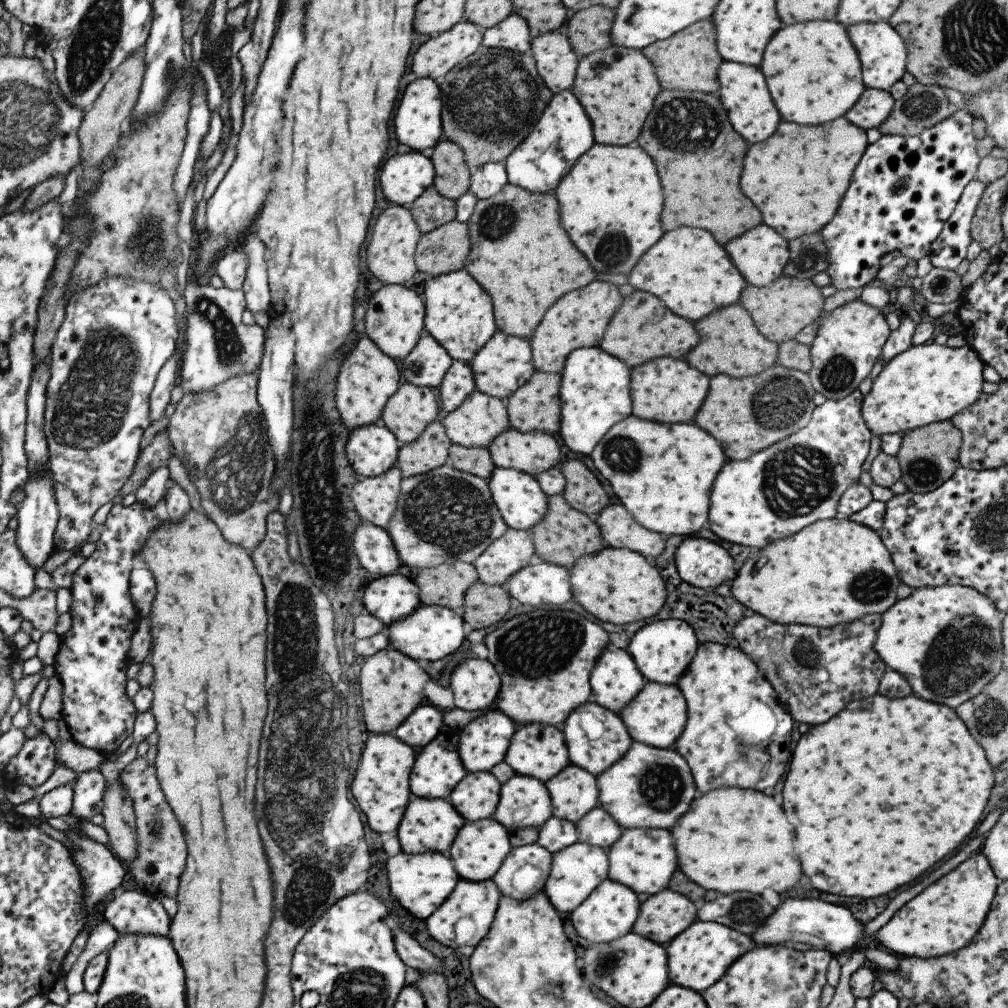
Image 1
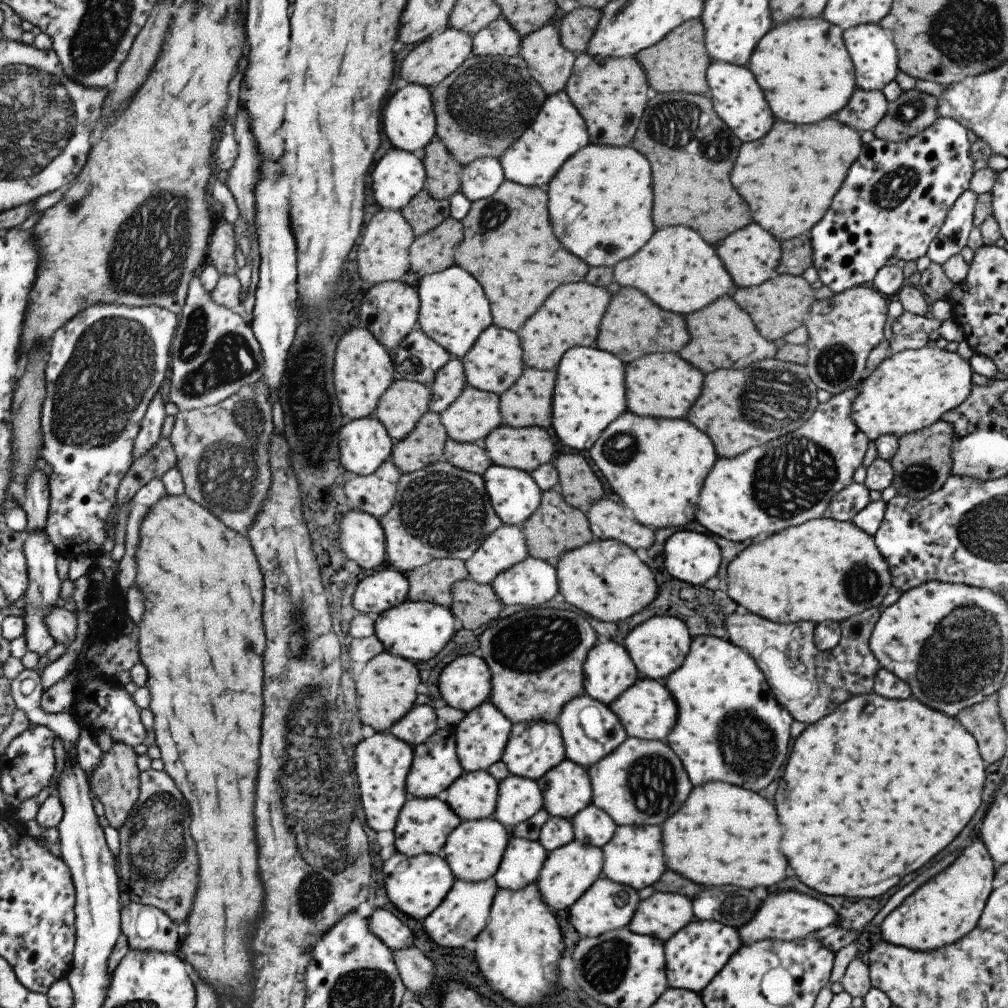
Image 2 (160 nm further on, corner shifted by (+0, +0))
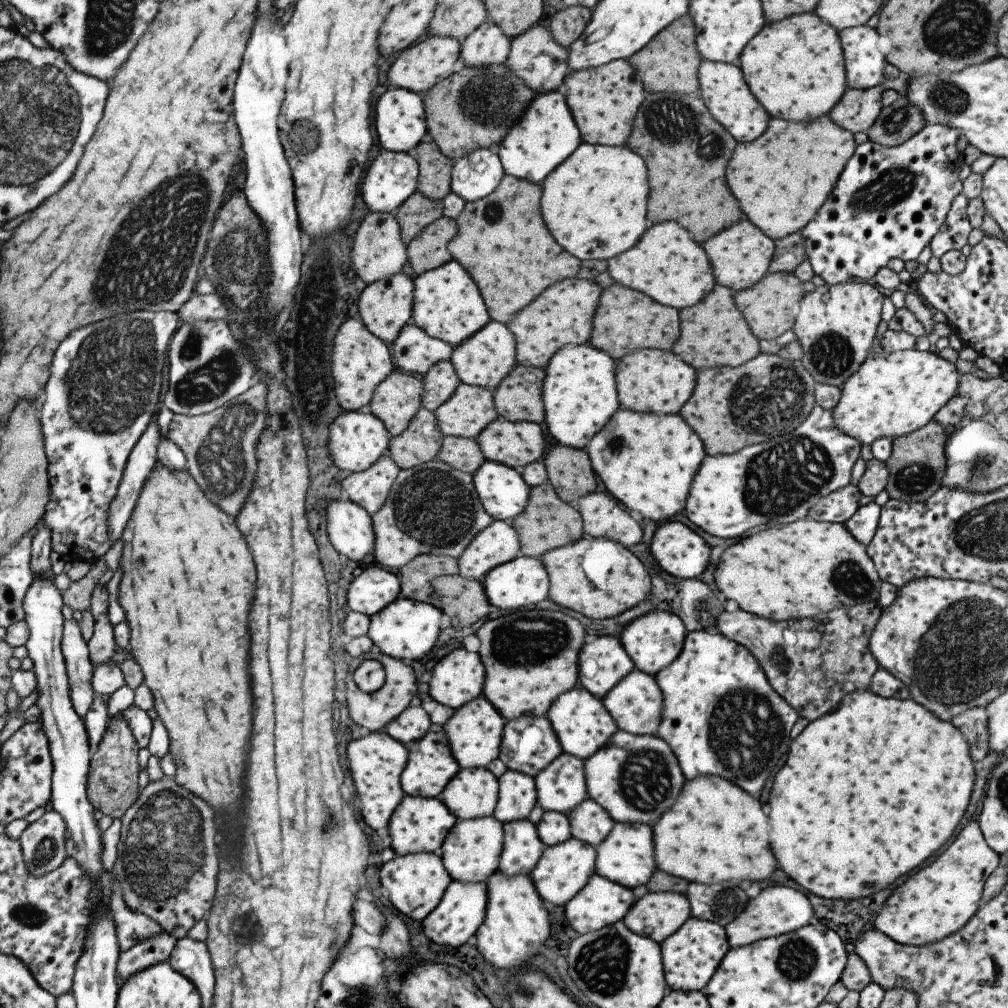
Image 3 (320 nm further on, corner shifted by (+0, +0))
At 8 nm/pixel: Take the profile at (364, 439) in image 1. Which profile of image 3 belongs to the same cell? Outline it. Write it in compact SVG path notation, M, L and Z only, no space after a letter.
M345 411L329 424L325 448L329 450L329 456L333 458L333 468L354 473L367 470L383 454L387 454L389 439L387 429L374 413Z

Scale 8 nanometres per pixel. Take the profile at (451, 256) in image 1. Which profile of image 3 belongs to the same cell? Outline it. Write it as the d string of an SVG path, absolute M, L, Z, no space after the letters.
M441 216L423 227L406 244L407 260L415 274L422 275L452 259L447 243L454 237L455 231L456 222Z

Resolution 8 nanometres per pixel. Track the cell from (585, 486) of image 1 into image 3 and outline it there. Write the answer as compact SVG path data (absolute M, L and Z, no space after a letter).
M557 443L541 459L546 478L556 495L574 505L580 496L593 492L597 482L584 449L574 449Z

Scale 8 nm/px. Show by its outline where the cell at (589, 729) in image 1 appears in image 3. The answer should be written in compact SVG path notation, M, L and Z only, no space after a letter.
M578 685L553 699L545 718L550 722L562 752L581 760L601 748L618 729L600 699Z

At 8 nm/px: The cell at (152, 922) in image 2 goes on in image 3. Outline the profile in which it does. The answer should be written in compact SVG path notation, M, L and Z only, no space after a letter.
M164 930L153 938L143 939L131 950L122 952L118 962L118 981L121 988L134 974L169 961L177 941L178 939Z

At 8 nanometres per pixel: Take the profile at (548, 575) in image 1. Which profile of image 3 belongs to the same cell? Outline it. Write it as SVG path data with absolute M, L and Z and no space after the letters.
M519 555L509 562L494 566L483 575L480 583L489 604L497 606L501 610L514 611L515 609L528 608L548 598L548 576L542 562L539 562L539 559L535 557Z

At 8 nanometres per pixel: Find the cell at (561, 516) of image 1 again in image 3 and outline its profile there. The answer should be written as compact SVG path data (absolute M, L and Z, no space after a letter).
M547 480L528 488L526 507L508 522L518 534L519 555L524 557L539 558L544 552L571 544L583 536L582 518L577 509L573 504L563 502Z

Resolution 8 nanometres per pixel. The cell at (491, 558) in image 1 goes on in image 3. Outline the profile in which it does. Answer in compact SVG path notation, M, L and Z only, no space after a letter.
M491 521L482 528L456 558L458 575L480 582L494 566L519 556L519 539L515 529L506 521Z

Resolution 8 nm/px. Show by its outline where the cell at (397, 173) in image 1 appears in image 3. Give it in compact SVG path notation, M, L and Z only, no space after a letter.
M381 152L370 164L367 180L363 180L361 198L370 211L393 213L393 211L416 191L418 164L412 153Z

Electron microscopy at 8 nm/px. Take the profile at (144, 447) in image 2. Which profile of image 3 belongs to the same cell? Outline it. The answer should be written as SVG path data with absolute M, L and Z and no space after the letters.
M153 421L131 453L118 495L110 504L110 539L113 543L122 538L141 491L156 467L161 439L161 430L156 421Z

